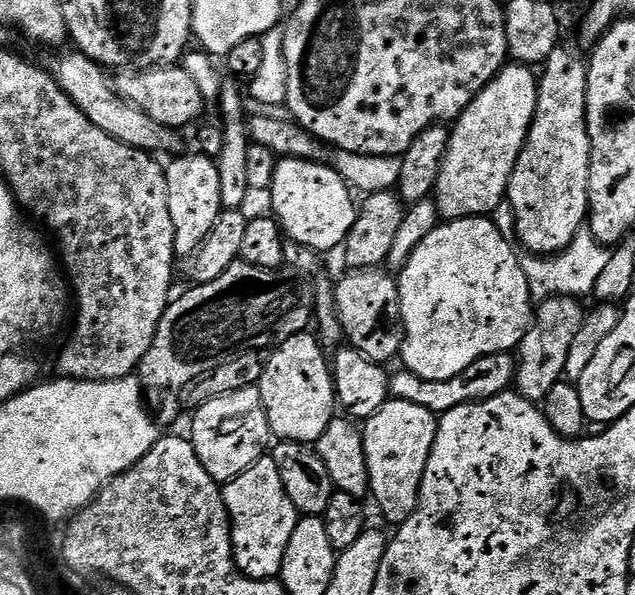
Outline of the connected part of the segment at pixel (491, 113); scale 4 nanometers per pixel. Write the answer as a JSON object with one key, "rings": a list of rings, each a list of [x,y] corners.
{"rings":[[[517,64],[503,66],[502,71],[478,93],[476,100],[472,100],[472,104],[468,104],[465,112],[453,123],[448,152],[442,161],[440,176],[432,195],[439,219],[455,222],[457,218],[490,216],[498,206],[506,202],[508,180],[512,176],[512,168],[516,168],[516,160],[526,142],[536,112],[538,79],[539,75],[531,67]]]}

